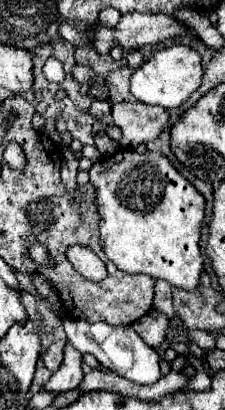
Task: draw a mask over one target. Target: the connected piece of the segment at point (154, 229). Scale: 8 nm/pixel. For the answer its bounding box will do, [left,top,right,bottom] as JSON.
[90,148,206,290]

